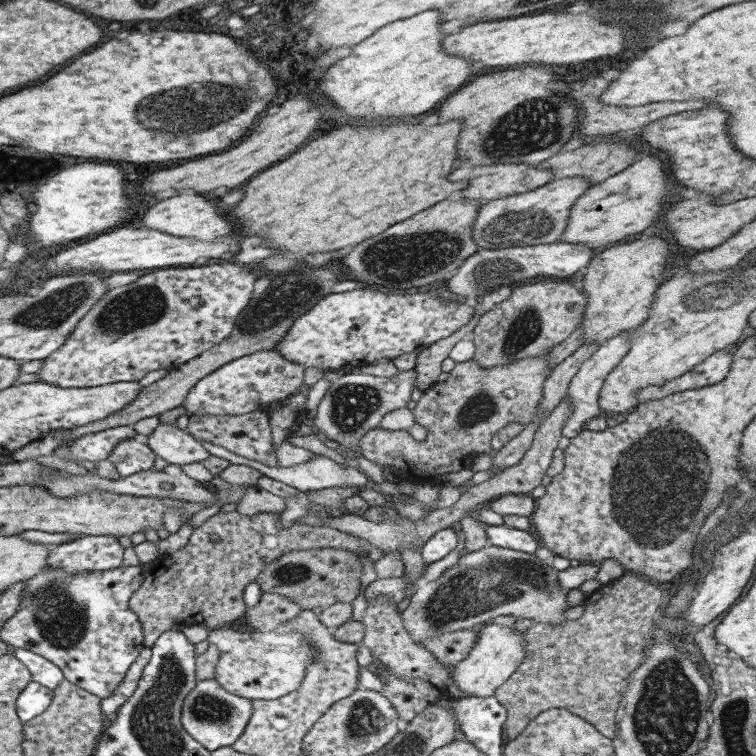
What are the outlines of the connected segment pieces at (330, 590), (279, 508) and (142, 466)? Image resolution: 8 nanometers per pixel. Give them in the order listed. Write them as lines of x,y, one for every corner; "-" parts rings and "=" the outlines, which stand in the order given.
317,548
310,550
288,551
279,559
268,563
255,580
264,593
276,593
289,596
296,604
306,610
319,606
327,609
336,602
352,602
360,592
362,565
354,552
341,548
=
257,484
248,487
244,496
237,503
235,509
240,515
256,515
258,512
284,512
286,501
280,496
276,496
=
132,437
121,440
108,457
122,477
152,468
156,454
141,437

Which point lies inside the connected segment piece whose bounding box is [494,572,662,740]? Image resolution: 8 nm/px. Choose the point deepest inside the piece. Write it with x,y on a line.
583,665

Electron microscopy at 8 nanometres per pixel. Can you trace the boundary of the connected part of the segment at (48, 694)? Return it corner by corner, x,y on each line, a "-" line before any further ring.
30,681
26,688
18,695
16,712
20,721
30,721
40,716
51,705
53,690
40,683

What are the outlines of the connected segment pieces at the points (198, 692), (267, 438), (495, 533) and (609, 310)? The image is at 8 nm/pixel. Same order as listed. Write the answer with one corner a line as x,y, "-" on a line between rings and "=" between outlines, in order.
214,676
198,682
183,701
180,716
182,728
210,752
234,745
252,717
252,701
224,690
=
259,409
243,415
189,415
186,431
195,439
223,446
238,456
256,460
266,466
279,466
279,458
273,450
273,436
269,425
269,414
266,410
=
489,526
488,536
494,547
509,548
515,551
534,554
540,547
537,537
528,531
509,529
503,526
=
650,237
607,246
590,259
581,289
588,295
588,306
584,308
586,314
578,326
584,331
585,343
606,342
648,319
656,300
655,292
667,279
665,268
669,254
668,242
662,242
660,246
660,238

